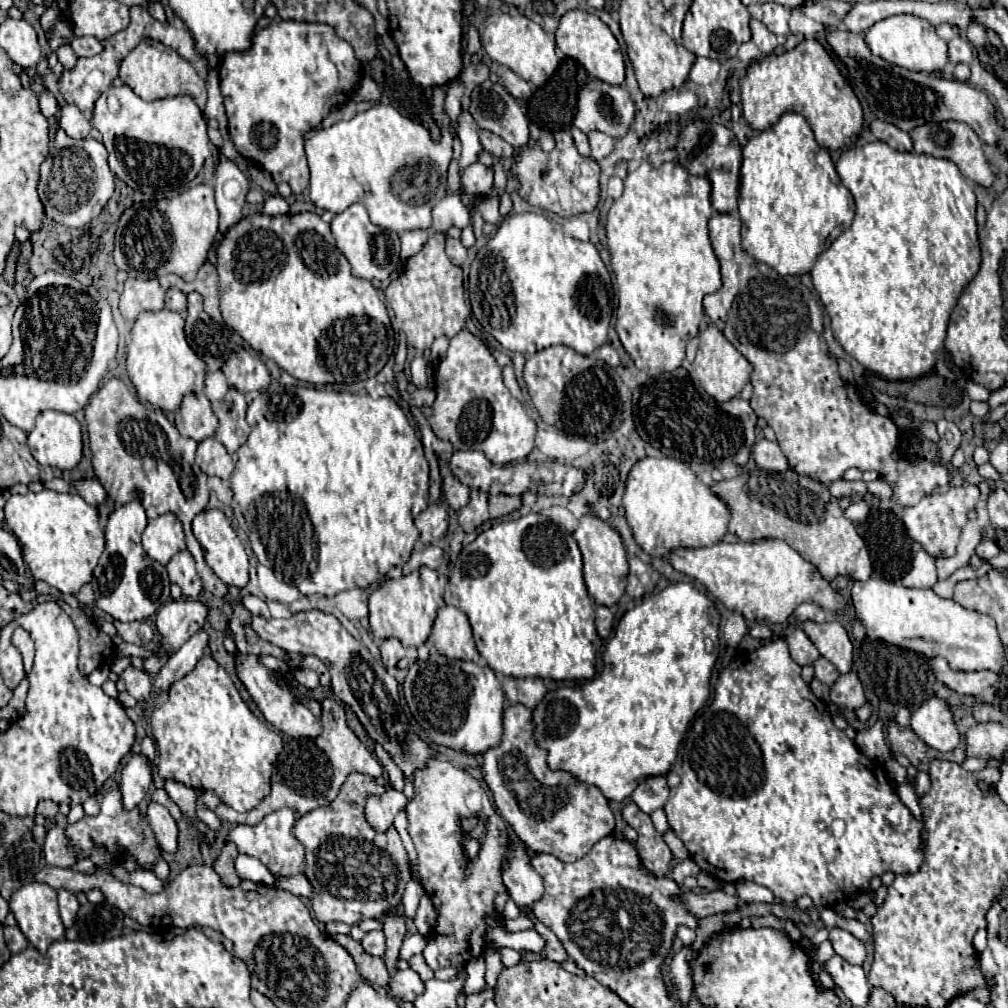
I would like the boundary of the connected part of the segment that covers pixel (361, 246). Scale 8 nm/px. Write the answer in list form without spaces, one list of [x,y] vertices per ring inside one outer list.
[[[351,204],[345,212],[337,214],[331,222],[331,232],[337,242],[337,248],[345,254],[351,264],[351,272],[357,278],[365,280],[387,280],[391,272],[399,266],[399,236],[391,230],[383,230],[371,224],[369,214],[363,204]]]

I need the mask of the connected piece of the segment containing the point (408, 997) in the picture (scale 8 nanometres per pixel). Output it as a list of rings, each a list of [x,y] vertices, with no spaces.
[[[411,968],[407,970],[399,970],[391,976],[389,986],[387,986],[387,996],[403,1000],[403,1002],[413,1002],[417,996],[421,996],[425,990],[421,978],[417,976],[417,972],[413,972]]]

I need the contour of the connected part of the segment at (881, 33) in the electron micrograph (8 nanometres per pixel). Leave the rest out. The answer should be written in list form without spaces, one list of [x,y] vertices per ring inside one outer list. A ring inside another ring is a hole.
[[[913,14],[889,16],[877,22],[875,26],[867,30],[865,42],[873,54],[913,72],[935,72],[935,70],[941,70],[949,62],[947,42],[935,34],[935,28],[927,20]]]

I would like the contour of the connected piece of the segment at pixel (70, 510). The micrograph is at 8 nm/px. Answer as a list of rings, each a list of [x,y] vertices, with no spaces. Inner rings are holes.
[[[41,490],[37,494],[27,492],[25,496],[15,494],[5,504],[5,524],[17,536],[23,550],[23,558],[35,580],[43,580],[63,594],[77,594],[83,584],[91,582],[93,568],[97,566],[99,556],[105,550],[105,534],[99,526],[97,508],[89,506],[81,496],[73,492],[59,494],[53,490]]]

